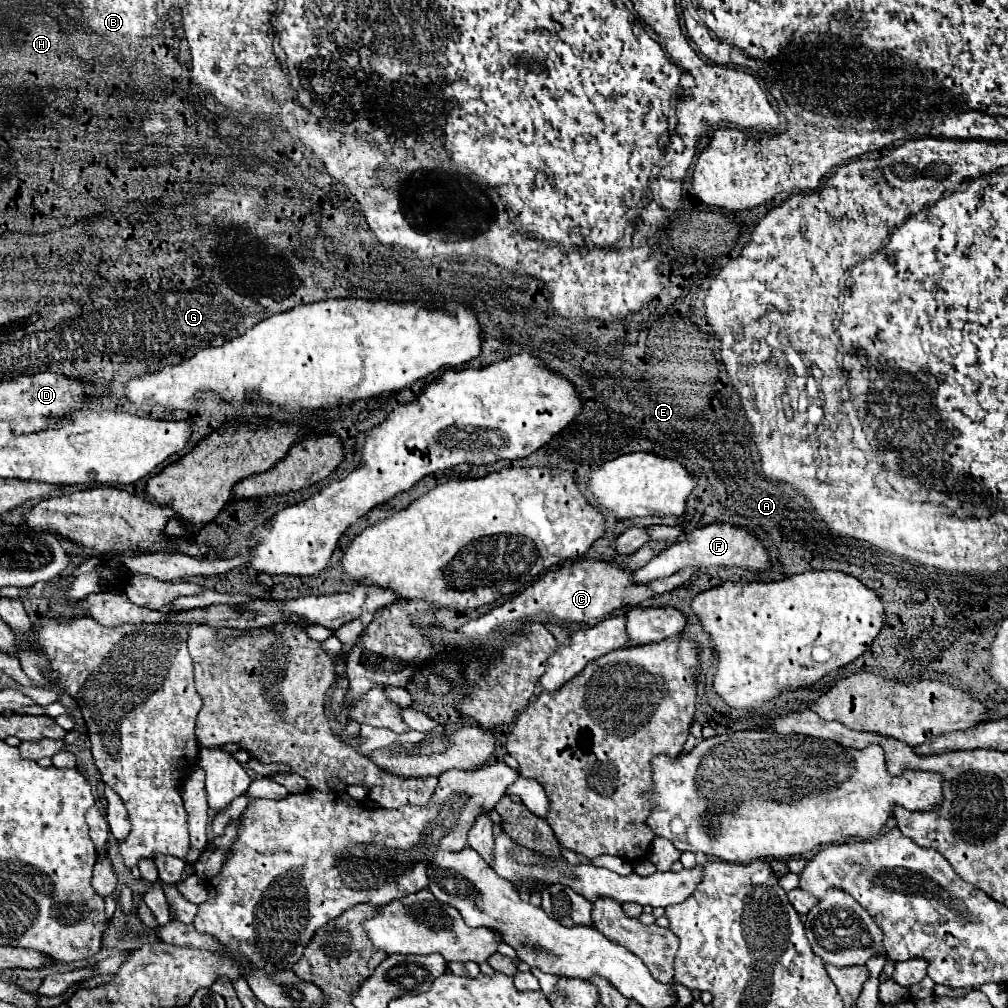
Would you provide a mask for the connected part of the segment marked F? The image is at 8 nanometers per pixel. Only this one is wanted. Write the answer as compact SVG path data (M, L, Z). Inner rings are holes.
M712 523L706 527L698 527L694 529L688 539L678 541L674 545L670 545L668 549L660 551L658 555L654 555L648 565L636 569L634 581L636 583L650 583L654 579L660 577L670 577L672 573L678 573L686 567L742 567L742 569L750 569L750 571L764 571L768 569L768 555L766 549L744 529L732 527L730 523Z

